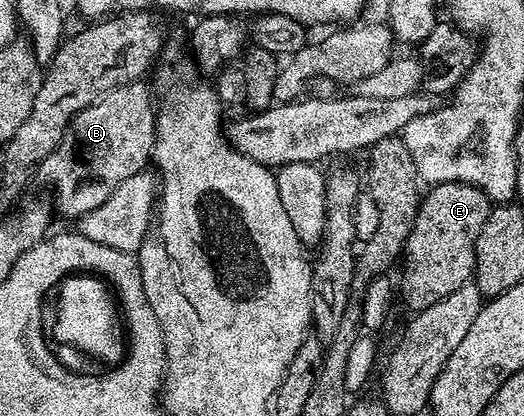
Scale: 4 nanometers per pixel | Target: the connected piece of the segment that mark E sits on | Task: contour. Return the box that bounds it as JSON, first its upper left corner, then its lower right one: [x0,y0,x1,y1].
[401,181,493,311]

